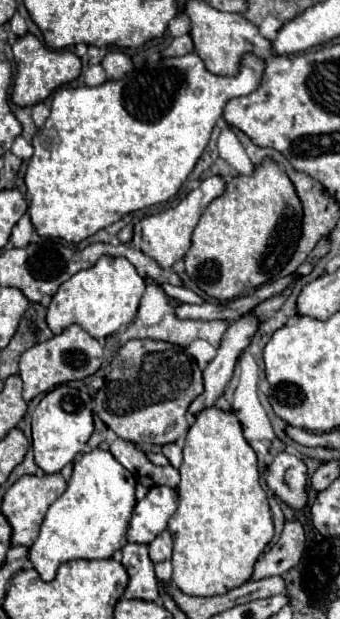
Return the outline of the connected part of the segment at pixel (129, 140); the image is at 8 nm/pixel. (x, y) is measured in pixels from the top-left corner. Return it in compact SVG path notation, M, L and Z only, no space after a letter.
M191 52L191 54L185 54L185 56L163 58L161 60L161 66L155 72L145 74L145 76L127 74L121 80L115 80L115 82L107 80L105 84L95 86L95 88L89 88L89 86L59 88L55 92L55 96L53 96L53 106L51 106L51 114L49 114L47 122L37 130L37 134L33 138L35 154L31 156L31 162L29 162L27 174L25 174L25 184L27 184L27 192L29 192L29 216L31 216L31 222L33 222L35 230L37 230L37 234L39 236L51 236L51 238L63 238L67 242L81 242L81 240L93 236L97 230L101 230L101 228L105 228L105 226L121 220L129 212L135 212L135 210L141 210L141 208L147 208L147 206L153 206L153 204L159 204L159 202L169 200L173 194L177 194L177 190L181 188L181 184L185 182L185 178L195 168L199 156L203 154L203 150L205 150L205 146L209 142L209 136L211 136L211 130L213 130L215 122L223 116L225 104L231 98L247 96L247 94L255 92L259 88L263 70L265 70L265 60L259 58L259 56L255 56L253 52L247 52L243 56L243 60L241 60L241 66L239 66L237 76L217 76L217 74L211 74L205 68L203 60L195 52Z

